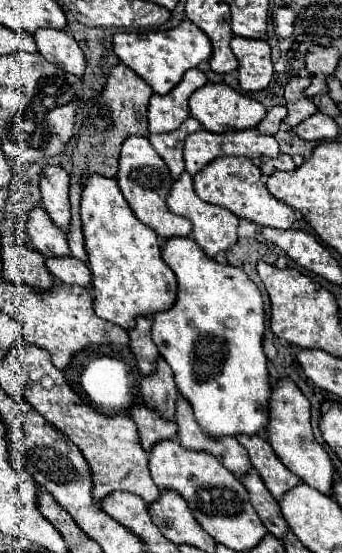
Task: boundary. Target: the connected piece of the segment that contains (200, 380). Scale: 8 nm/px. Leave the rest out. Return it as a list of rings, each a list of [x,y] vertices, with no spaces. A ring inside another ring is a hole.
[[[167,238],[161,256],[165,264],[177,276],[177,300],[167,312],[157,312],[153,316],[153,342],[159,348],[159,354],[167,360],[173,370],[175,384],[179,392],[191,402],[195,418],[205,434],[219,436],[237,436],[237,434],[261,434],[269,420],[269,372],[267,356],[263,354],[263,330],[265,330],[265,312],[259,288],[249,280],[249,276],[231,264],[219,264],[199,248],[199,244],[187,238]]]

